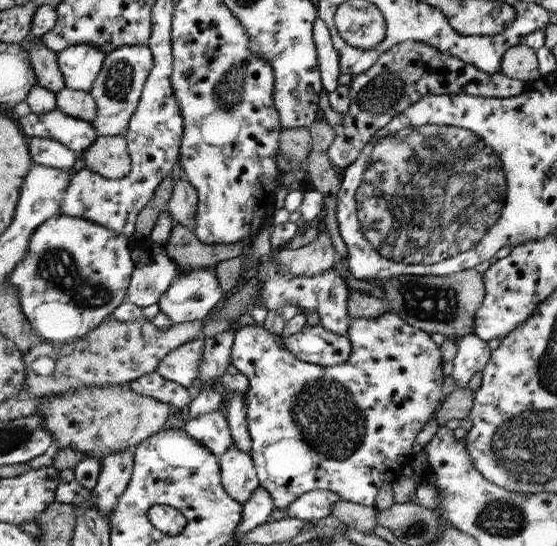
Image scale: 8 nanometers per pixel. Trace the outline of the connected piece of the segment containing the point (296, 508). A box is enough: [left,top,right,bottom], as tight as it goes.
[285,489,342,520]

